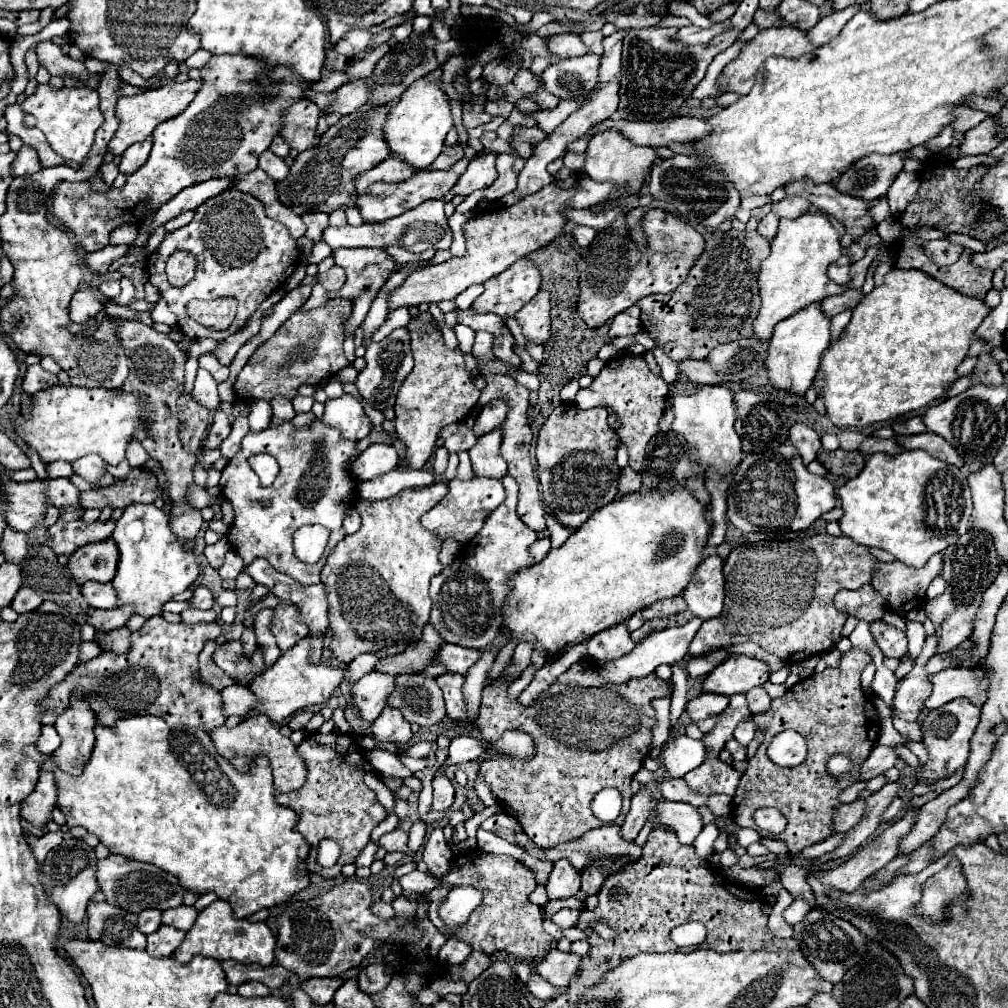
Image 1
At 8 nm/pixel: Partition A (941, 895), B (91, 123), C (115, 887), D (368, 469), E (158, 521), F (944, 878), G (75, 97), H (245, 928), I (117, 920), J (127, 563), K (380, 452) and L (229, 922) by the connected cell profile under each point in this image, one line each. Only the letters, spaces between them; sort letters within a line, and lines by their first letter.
A F
B G
C
D K
E J
H L
I

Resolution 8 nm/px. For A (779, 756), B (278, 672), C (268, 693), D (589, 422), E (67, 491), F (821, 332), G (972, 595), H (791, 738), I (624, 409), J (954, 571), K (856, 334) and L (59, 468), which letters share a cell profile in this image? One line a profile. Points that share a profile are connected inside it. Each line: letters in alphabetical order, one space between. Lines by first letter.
A H
B C
D
E
F
G J
I
K
L

